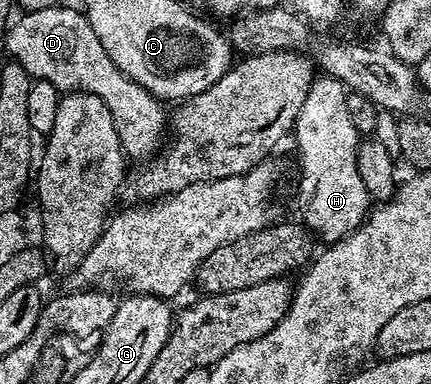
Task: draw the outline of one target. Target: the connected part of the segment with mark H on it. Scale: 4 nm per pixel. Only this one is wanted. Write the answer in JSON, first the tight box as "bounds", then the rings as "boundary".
{"bounds":[292,76,372,243],"boundary":[[[315,76],[292,130],[292,137],[298,140],[298,151],[302,155],[302,178],[298,181],[298,205],[302,208],[300,221],[315,238],[323,237],[326,243],[341,241],[349,233],[355,233],[372,209],[372,198],[357,170],[360,135],[356,127],[352,127],[352,115],[348,115],[347,92],[346,86],[336,78]]]}

